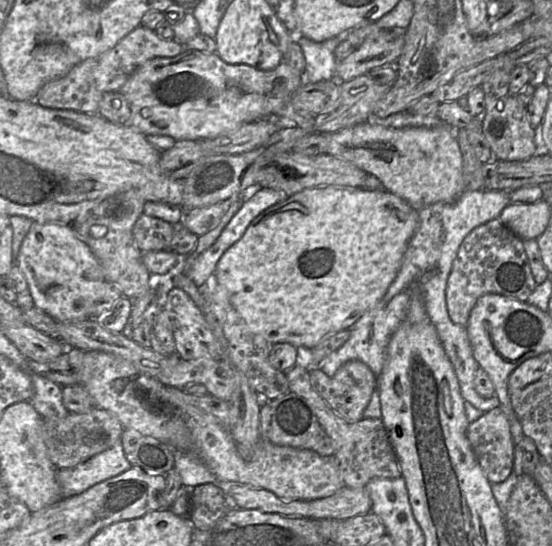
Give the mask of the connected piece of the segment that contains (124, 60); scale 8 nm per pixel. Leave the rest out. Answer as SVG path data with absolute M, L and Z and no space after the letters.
M139 26L115 47L77 64L66 75L46 83L36 94L35 102L50 109L98 114L102 95L107 92L120 92L130 76L143 63L156 57L172 58L181 53L182 45L177 41L161 39L155 31Z

